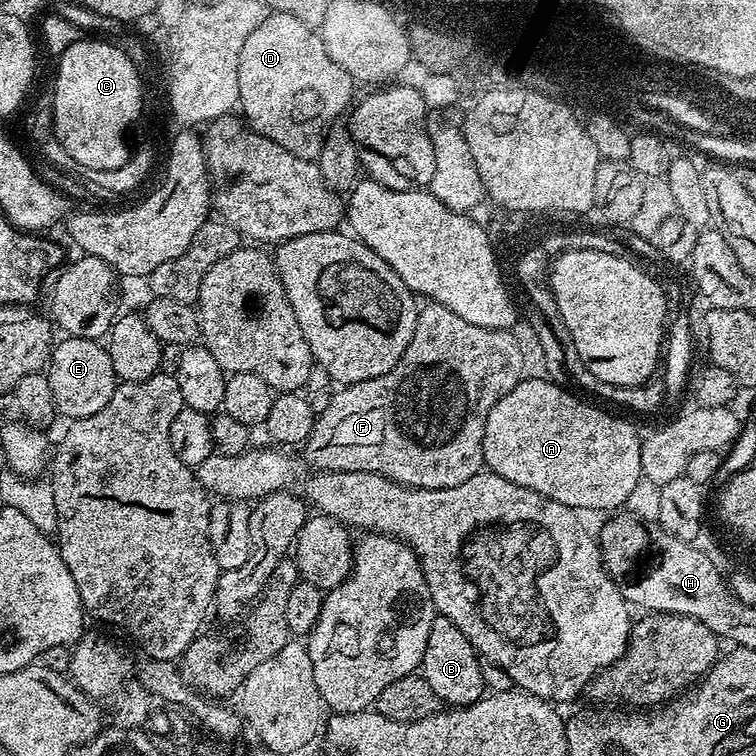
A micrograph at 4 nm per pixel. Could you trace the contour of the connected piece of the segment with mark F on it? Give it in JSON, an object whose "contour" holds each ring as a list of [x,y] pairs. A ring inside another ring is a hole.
{"contour":[[[428,302],[416,313],[414,338],[406,346],[406,354],[382,378],[346,384],[332,392],[330,406],[317,415],[316,425],[302,445],[304,456],[321,472],[373,472],[408,488],[442,490],[462,486],[484,468],[482,438],[486,434],[486,418],[498,402],[514,386],[520,371],[520,354],[516,344],[504,335],[503,328],[483,328],[458,318],[454,310]]]}

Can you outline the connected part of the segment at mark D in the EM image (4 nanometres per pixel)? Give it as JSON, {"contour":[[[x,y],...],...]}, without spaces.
{"contour":[[[273,11],[242,46],[238,108],[247,127],[305,158],[319,153],[328,129],[349,111],[352,87],[352,77],[330,58],[319,31],[290,13]]]}

